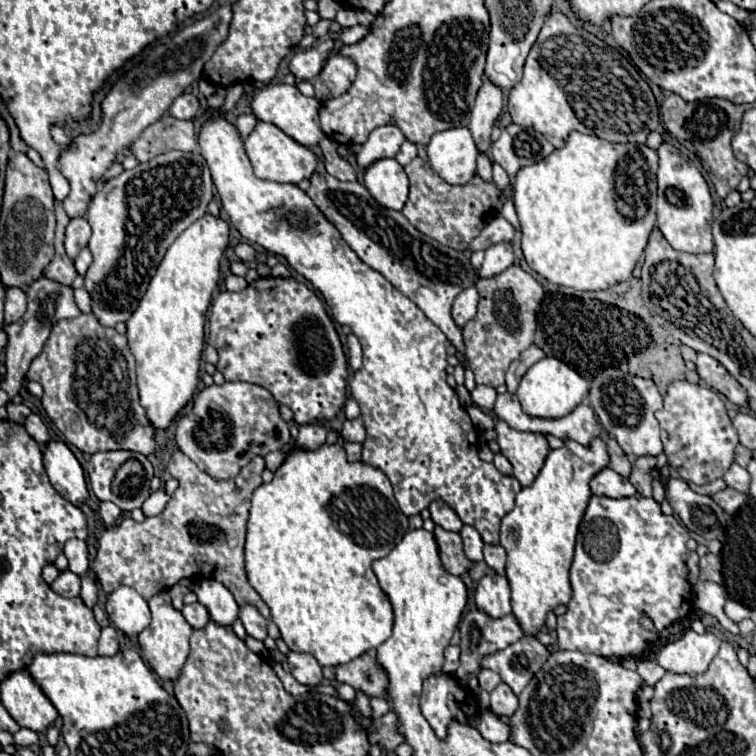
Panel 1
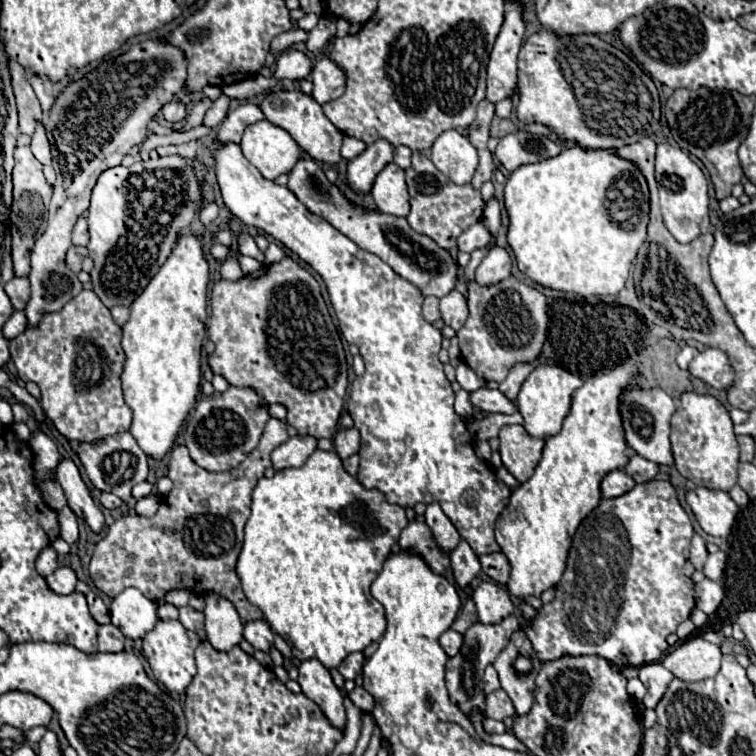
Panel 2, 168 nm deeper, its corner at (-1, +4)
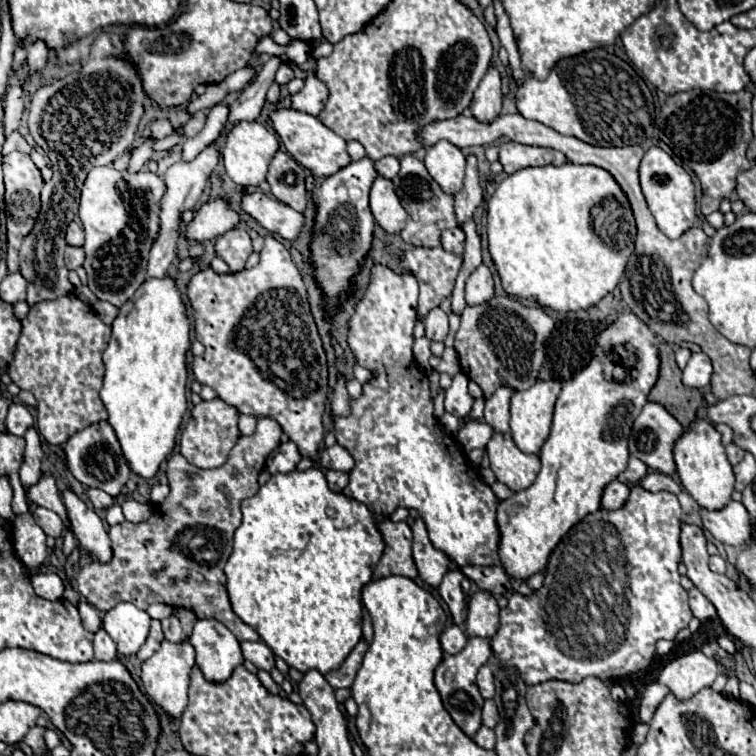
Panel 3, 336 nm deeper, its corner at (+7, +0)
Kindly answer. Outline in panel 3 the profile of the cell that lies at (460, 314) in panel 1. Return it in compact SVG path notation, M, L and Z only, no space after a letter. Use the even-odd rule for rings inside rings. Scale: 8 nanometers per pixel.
M436 307L426 317L426 337L430 341L444 341L448 335L448 315Z

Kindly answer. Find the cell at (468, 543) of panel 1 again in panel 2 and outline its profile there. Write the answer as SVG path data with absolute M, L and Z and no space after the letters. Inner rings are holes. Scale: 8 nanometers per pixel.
M462 539L458 543L458 547L454 549L454 553L450 553L450 561L452 561L452 571L456 577L456 583L460 587L466 587L476 577L476 573L480 571L478 555L470 549L466 539Z

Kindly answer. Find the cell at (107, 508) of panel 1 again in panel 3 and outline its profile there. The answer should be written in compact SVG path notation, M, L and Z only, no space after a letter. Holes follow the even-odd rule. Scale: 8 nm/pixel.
M88 489L86 491L86 495L88 495L88 499L92 501L92 505L94 505L94 509L108 509L108 507L112 507L114 505L114 499L108 495L108 493L104 493L102 489Z

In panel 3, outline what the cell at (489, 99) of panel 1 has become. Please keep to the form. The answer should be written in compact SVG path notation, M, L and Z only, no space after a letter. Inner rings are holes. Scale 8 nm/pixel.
M470 155L466 177L464 177L464 187L454 195L454 211L456 211L458 227L462 227L468 219L472 219L480 203L482 203L482 189L478 183L478 165L476 165L476 157Z

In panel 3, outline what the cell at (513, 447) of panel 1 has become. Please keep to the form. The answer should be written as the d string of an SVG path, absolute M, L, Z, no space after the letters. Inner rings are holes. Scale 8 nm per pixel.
M494 433L486 445L486 453L496 479L514 493L530 487L540 471L538 455L522 453L508 433Z

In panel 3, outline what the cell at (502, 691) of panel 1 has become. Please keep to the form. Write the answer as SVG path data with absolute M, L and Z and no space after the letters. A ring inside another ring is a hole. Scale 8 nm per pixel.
M488 699L488 701L484 701L484 707L482 707L482 723L484 723L484 727L488 727L488 729L494 729L496 727L496 723L498 723L498 709L496 709L496 703L492 701L492 699Z

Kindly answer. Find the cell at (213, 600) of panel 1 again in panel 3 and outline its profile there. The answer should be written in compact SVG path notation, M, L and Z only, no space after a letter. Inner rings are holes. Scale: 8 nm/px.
M216 619L196 621L188 641L196 651L196 665L206 681L222 683L244 663L238 639Z

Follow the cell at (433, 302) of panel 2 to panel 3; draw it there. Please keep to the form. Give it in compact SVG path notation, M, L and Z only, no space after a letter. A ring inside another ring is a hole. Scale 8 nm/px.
M410 247L400 253L400 265L412 273L420 285L416 315L418 319L424 319L430 309L450 297L462 259L442 247Z

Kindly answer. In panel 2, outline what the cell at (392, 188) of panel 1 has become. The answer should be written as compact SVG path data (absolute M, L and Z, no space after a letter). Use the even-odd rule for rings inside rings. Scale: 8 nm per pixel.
M388 163L378 173L372 185L372 197L382 213L406 217L410 205L408 205L408 187L404 179L404 169L398 169L398 165Z

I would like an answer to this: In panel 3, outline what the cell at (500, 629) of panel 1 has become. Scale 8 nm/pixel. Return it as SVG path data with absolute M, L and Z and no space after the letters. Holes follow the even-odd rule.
M472 637L468 639L468 645L454 655L454 663L456 663L456 671L438 671L436 669L436 689L442 697L442 703L446 707L446 711L450 713L450 717L454 719L454 723L468 735L474 737L474 733L482 727L482 719L480 719L480 711L482 711L482 703L484 699L480 697L480 691L476 687L476 673L478 669L490 659L492 649L490 649L490 641L482 639L482 637Z

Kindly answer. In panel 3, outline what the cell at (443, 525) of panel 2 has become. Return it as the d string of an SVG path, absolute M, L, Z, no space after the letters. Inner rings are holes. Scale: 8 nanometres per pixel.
M418 517L414 527L412 527L412 535L414 535L414 543L412 543L412 557L414 557L414 563L416 563L416 569L418 569L418 577L438 589L442 577L446 575L448 571L448 565L450 565L450 559L432 547L430 539L428 539L428 531L426 531L426 525L424 521Z

